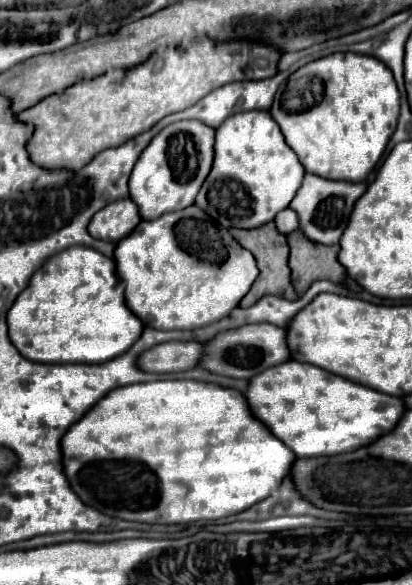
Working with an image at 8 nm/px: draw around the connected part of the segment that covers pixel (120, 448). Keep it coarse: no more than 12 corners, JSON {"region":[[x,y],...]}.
{"region":[[113,389],[65,431],[85,505],[223,519],[295,453],[235,389]]}

